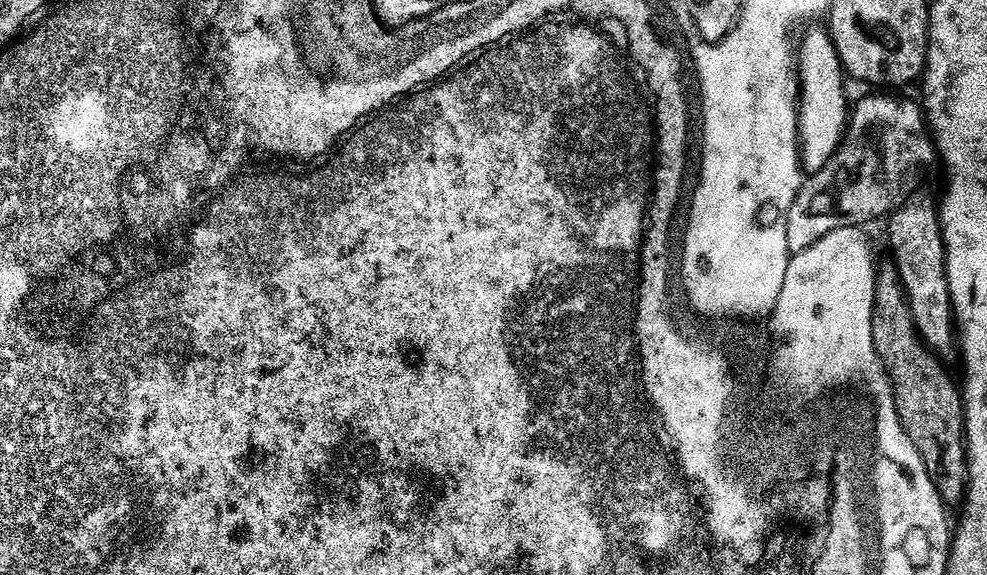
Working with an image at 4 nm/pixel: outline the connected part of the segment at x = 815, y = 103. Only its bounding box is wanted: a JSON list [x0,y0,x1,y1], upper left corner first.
[798,26,850,174]

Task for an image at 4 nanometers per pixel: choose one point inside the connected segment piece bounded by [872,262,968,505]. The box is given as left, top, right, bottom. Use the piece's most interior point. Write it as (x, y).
(931, 412)

